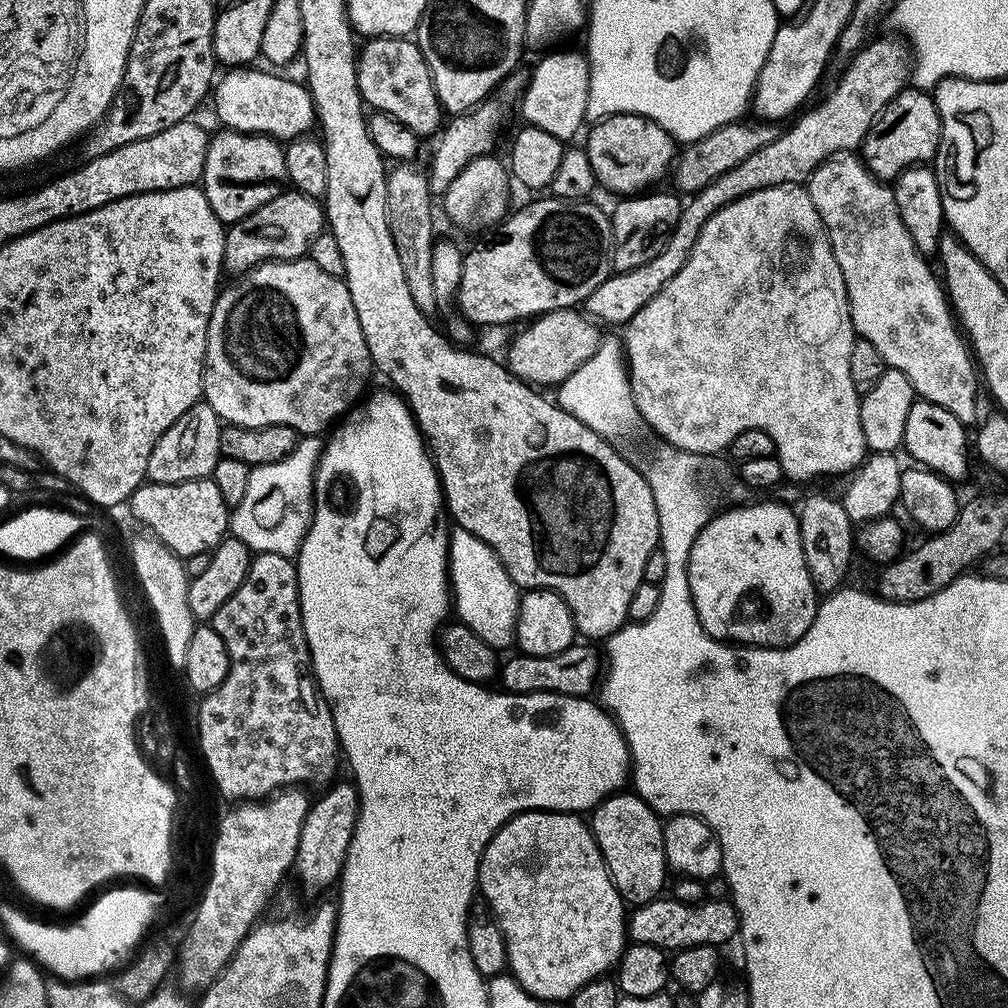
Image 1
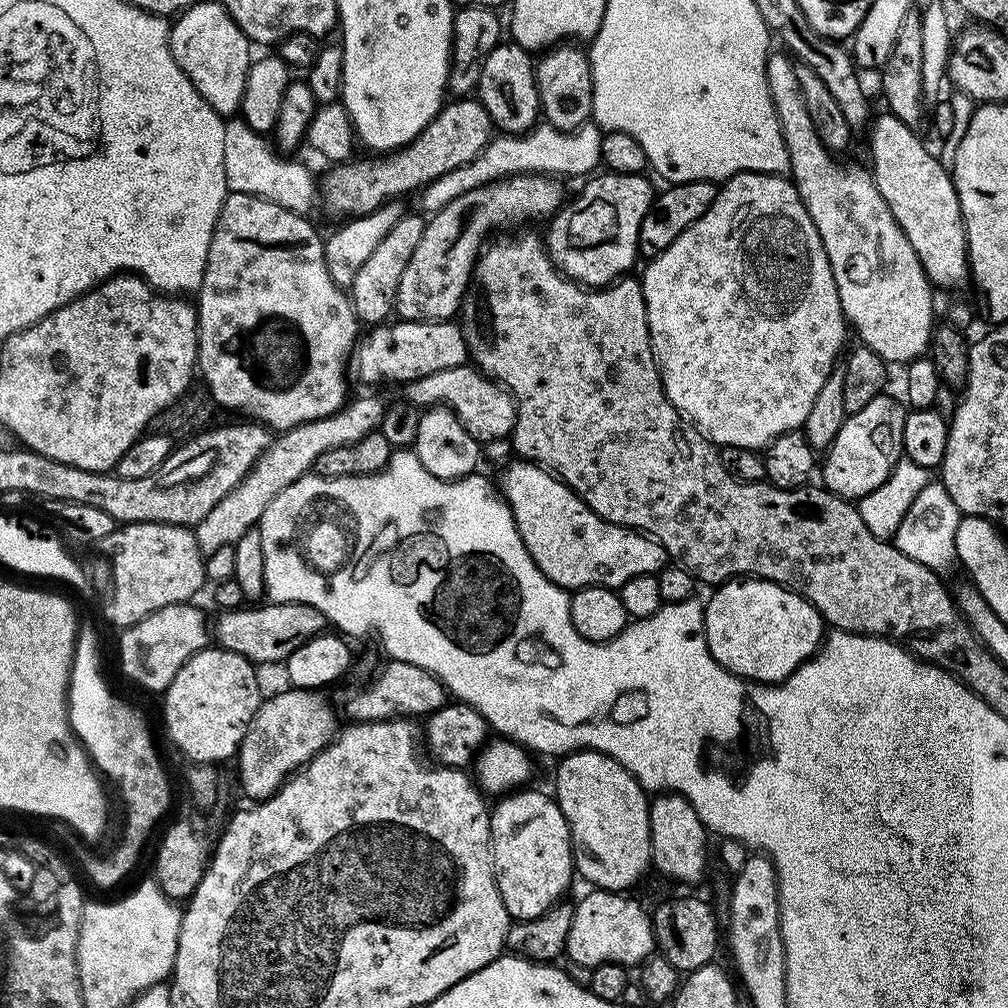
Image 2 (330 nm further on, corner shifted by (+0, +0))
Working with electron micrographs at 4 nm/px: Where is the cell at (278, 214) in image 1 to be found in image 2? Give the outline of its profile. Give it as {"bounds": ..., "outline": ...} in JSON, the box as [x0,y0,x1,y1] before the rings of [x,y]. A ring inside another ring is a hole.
{"bounds":[318,98,494,218],"outline":[[[456,98],[451,102],[445,103],[438,115],[403,148],[397,148],[379,158],[372,158],[376,160],[360,160],[357,164],[340,162],[329,167],[332,169],[324,177],[321,175],[318,180],[319,203],[321,205],[324,203],[330,211],[337,212],[340,218],[364,216],[397,198],[404,198],[400,196],[406,195],[407,192],[414,191],[413,193],[415,193],[417,190],[427,187],[428,184],[448,171],[466,166],[490,143],[494,137],[494,125],[490,114],[480,105],[479,99]]]}

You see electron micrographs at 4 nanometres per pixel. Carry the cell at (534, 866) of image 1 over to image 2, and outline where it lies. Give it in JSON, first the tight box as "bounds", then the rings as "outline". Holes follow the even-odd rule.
{"bounds":[491,790,574,921],"outline":[[[516,790],[511,794],[505,795],[504,800],[497,808],[491,809],[492,817],[492,865],[494,866],[494,874],[496,875],[496,885],[498,886],[498,894],[502,894],[502,902],[506,906],[509,917],[513,921],[517,920],[533,920],[542,915],[546,910],[550,910],[555,904],[561,903],[565,899],[564,891],[572,884],[572,876],[574,877],[574,861],[572,858],[572,835],[568,829],[566,818],[562,814],[562,810],[556,804],[555,799],[551,795],[543,796],[540,792],[524,792],[528,790]]]}

